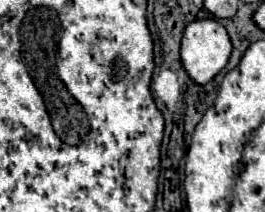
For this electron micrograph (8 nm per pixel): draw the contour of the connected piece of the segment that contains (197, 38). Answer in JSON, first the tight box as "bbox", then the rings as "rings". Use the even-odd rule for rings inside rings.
{"bbox":[180,20,230,84],"rings":[[[194,20],[184,28],[180,58],[184,70],[196,84],[210,82],[228,64],[230,52],[230,36],[216,20]]]}

